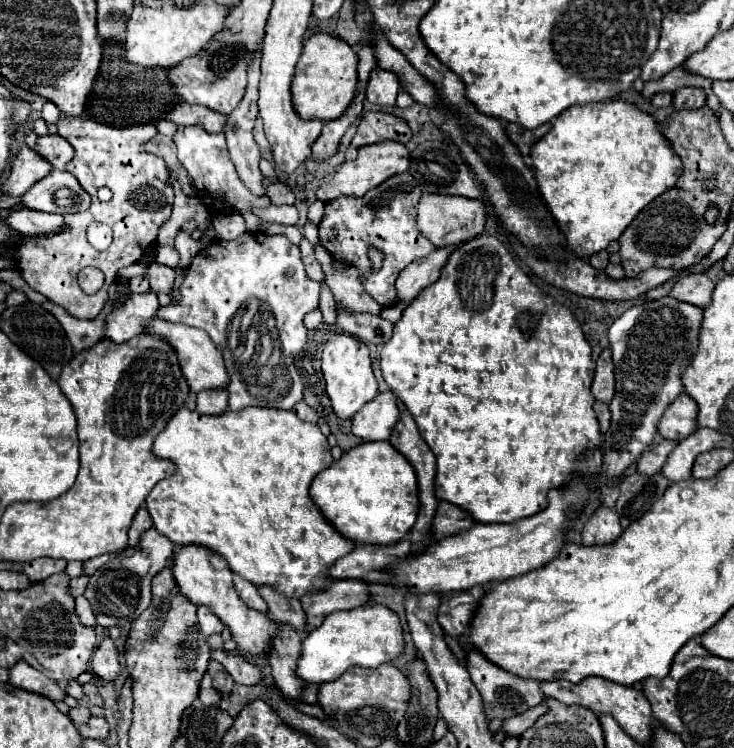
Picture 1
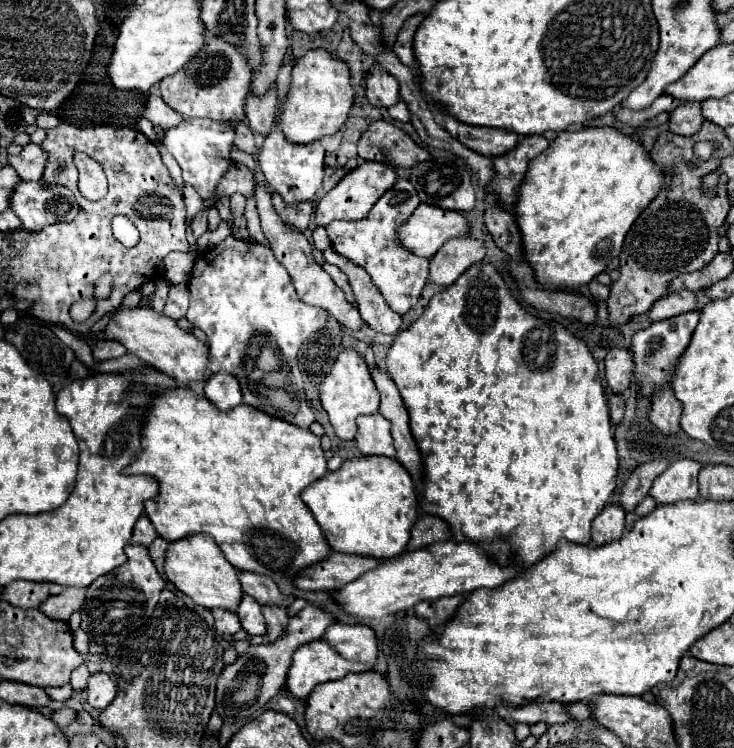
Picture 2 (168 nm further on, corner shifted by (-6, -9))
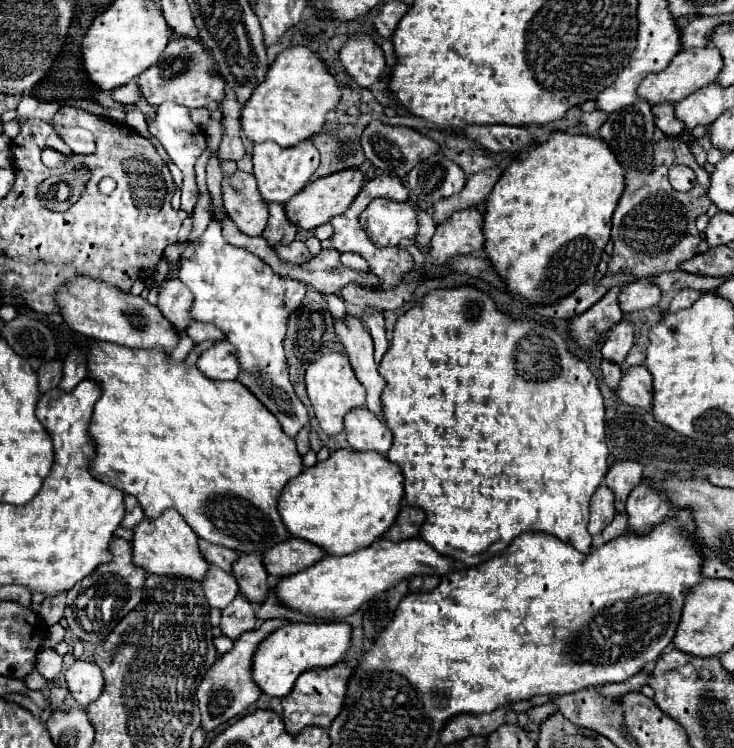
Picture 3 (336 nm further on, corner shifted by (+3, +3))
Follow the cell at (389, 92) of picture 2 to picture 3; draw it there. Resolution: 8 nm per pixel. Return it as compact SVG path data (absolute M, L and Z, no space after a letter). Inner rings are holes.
M353 34L341 48L339 58L349 76L363 88L369 88L385 70L385 56L381 46L375 46L369 34Z

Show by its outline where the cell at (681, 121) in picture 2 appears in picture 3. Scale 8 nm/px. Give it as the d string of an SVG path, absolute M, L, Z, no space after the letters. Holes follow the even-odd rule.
M655 104L651 108L653 112L653 118L655 118L655 124L657 128L667 134L667 136L677 136L683 132L683 124L679 120L675 120L675 114L673 114L673 106L671 104Z

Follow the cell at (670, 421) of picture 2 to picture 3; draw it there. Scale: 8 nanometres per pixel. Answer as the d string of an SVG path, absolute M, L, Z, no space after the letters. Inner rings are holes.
M645 366L627 368L619 380L619 386L615 388L615 394L629 406L649 410L653 396L653 378Z

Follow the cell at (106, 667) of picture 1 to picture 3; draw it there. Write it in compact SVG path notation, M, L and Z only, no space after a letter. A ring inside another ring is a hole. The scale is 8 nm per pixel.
M75 662L65 670L69 694L79 706L89 706L103 692L103 676L93 662Z

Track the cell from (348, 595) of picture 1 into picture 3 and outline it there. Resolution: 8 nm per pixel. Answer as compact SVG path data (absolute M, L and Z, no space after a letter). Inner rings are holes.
M267 620L261 624L259 630L253 632L245 632L239 640L235 640L235 646L231 652L223 654L217 658L217 662L207 670L207 674L203 676L199 688L197 688L197 700L199 700L199 712L201 712L201 728L205 732L215 730L217 726L229 722L231 718L239 716L243 710L247 710L259 696L259 688L255 686L255 682L251 682L251 660L255 654L255 648L259 646L259 642L269 636L273 630L277 630L279 626L283 626L287 622L283 620Z

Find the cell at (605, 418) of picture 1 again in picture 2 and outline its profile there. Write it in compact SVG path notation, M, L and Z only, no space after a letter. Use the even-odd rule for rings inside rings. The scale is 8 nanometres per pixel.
M610 394L608 396L608 408L610 408L610 420L614 426L620 424L622 416L624 416L624 398L618 394Z

